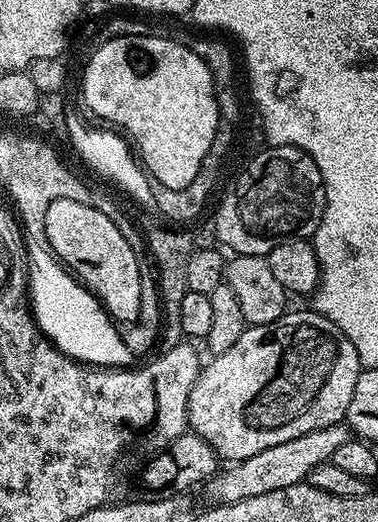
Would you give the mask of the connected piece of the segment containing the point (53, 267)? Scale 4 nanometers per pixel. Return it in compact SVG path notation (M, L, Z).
M26 237L25 249L29 251L31 309L41 333L79 362L98 368L132 367L135 356L127 344L123 344L117 323L110 318L101 301L58 261L42 239Z

